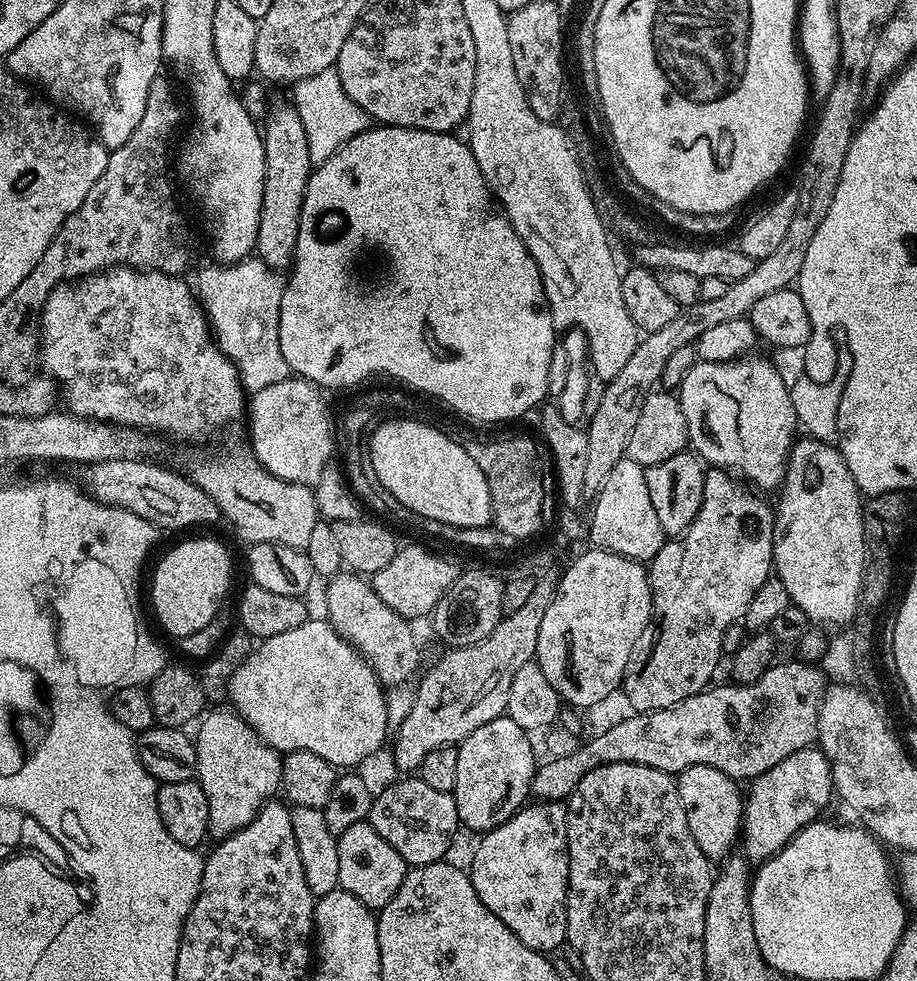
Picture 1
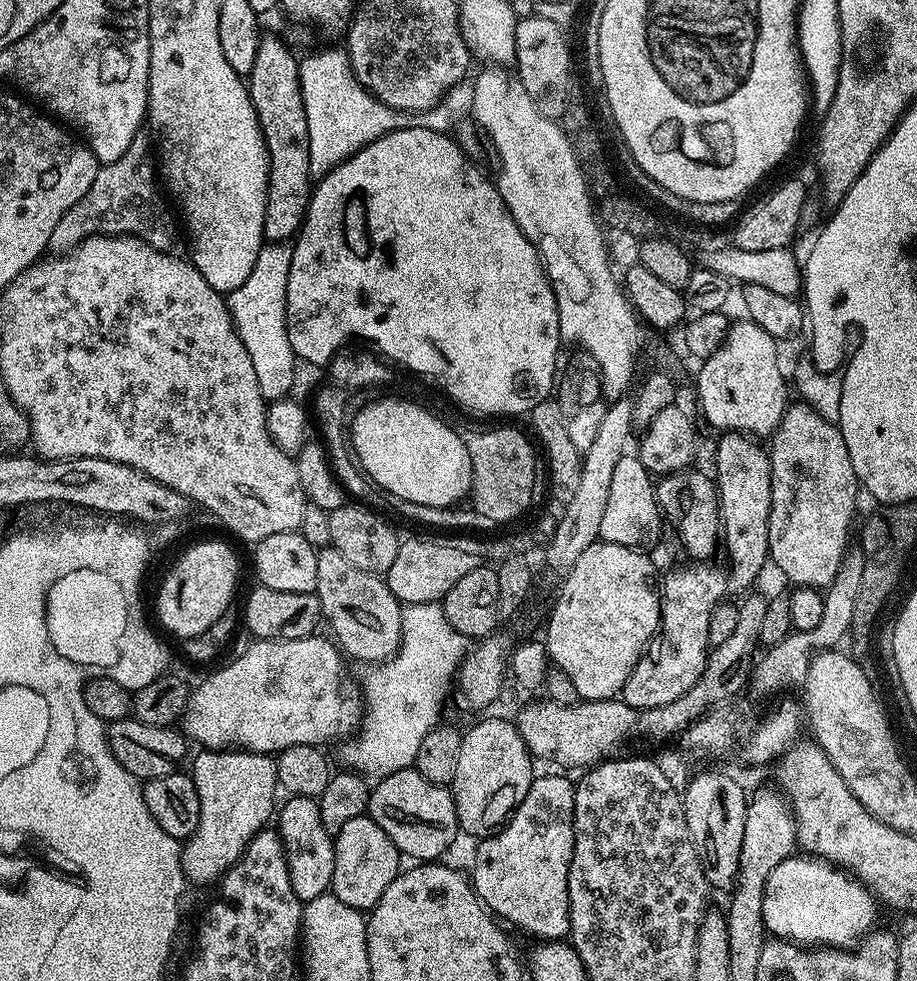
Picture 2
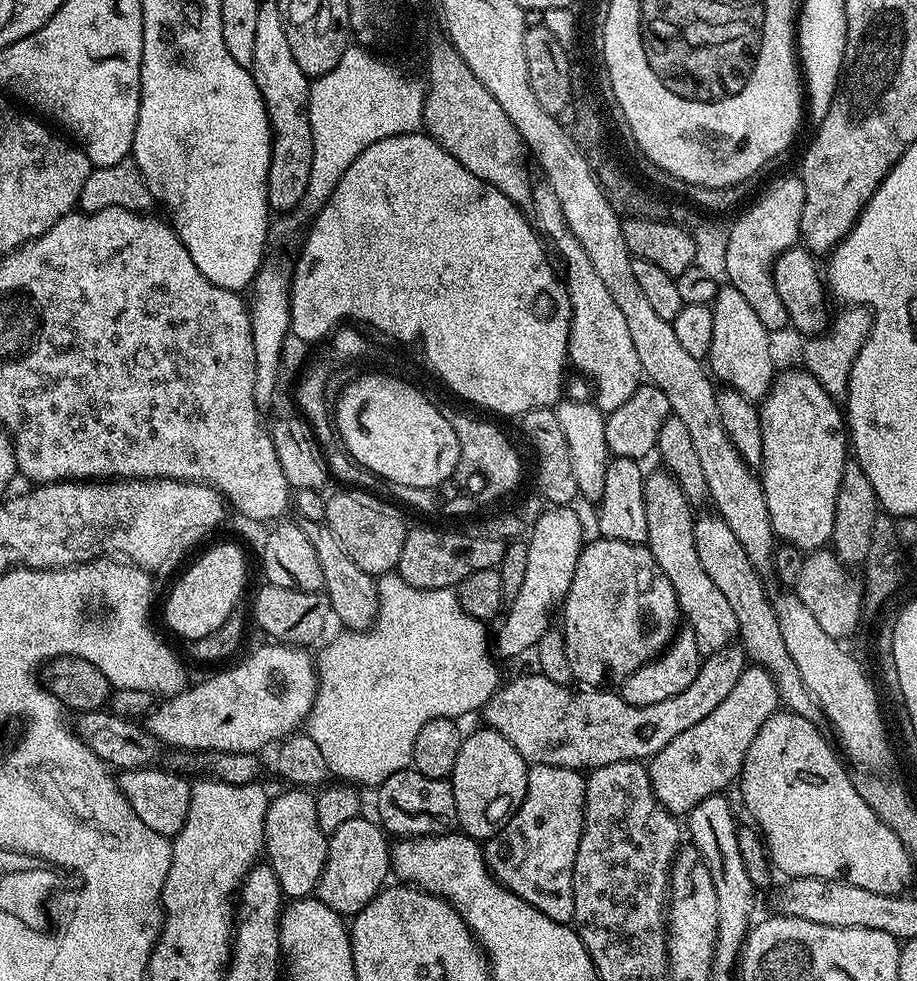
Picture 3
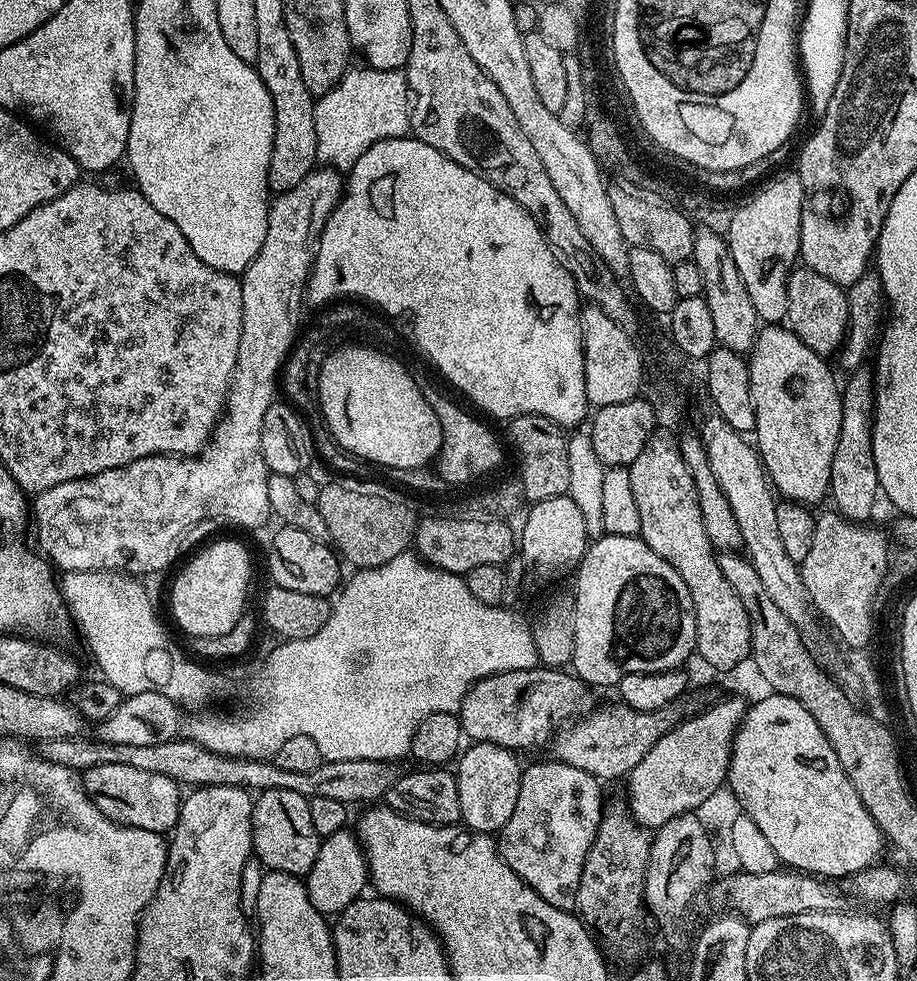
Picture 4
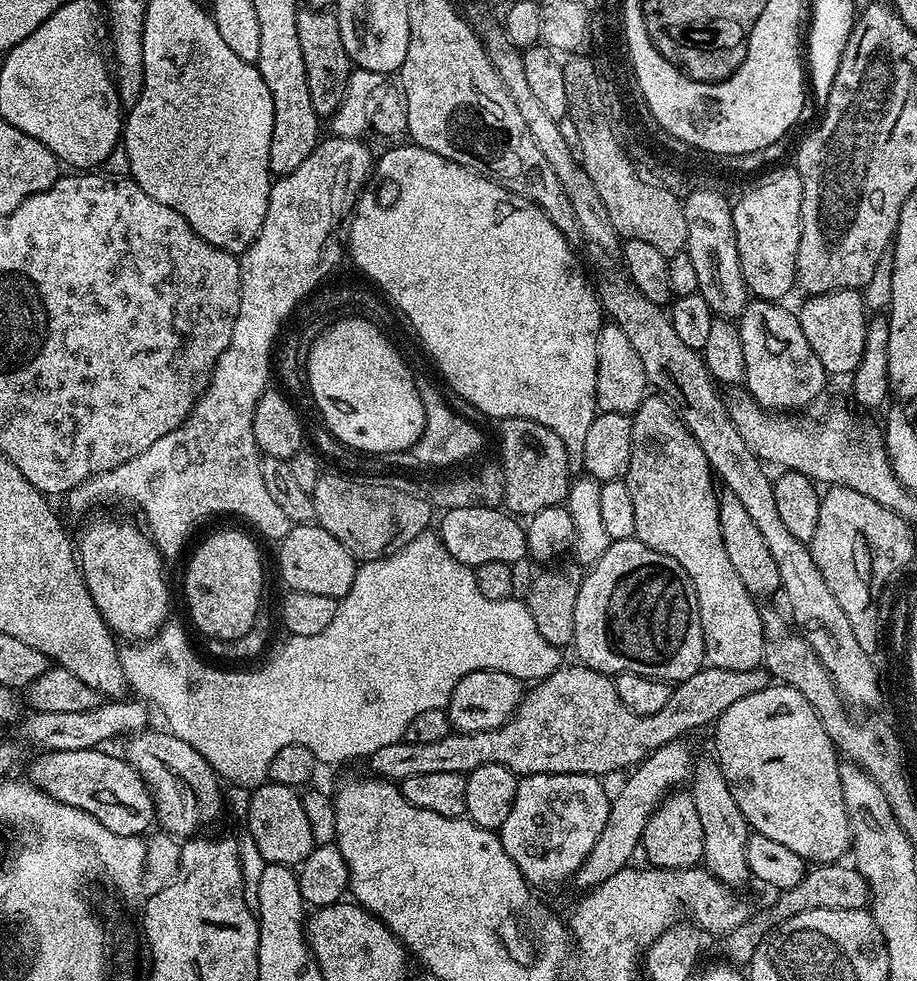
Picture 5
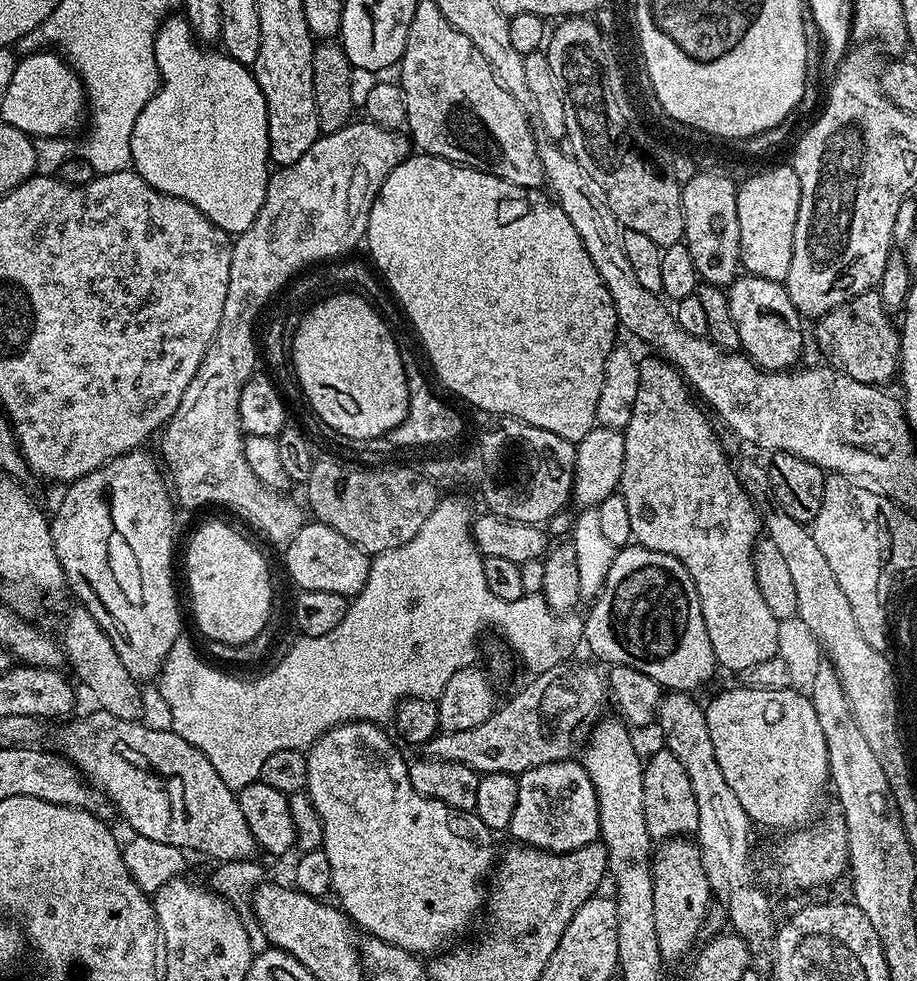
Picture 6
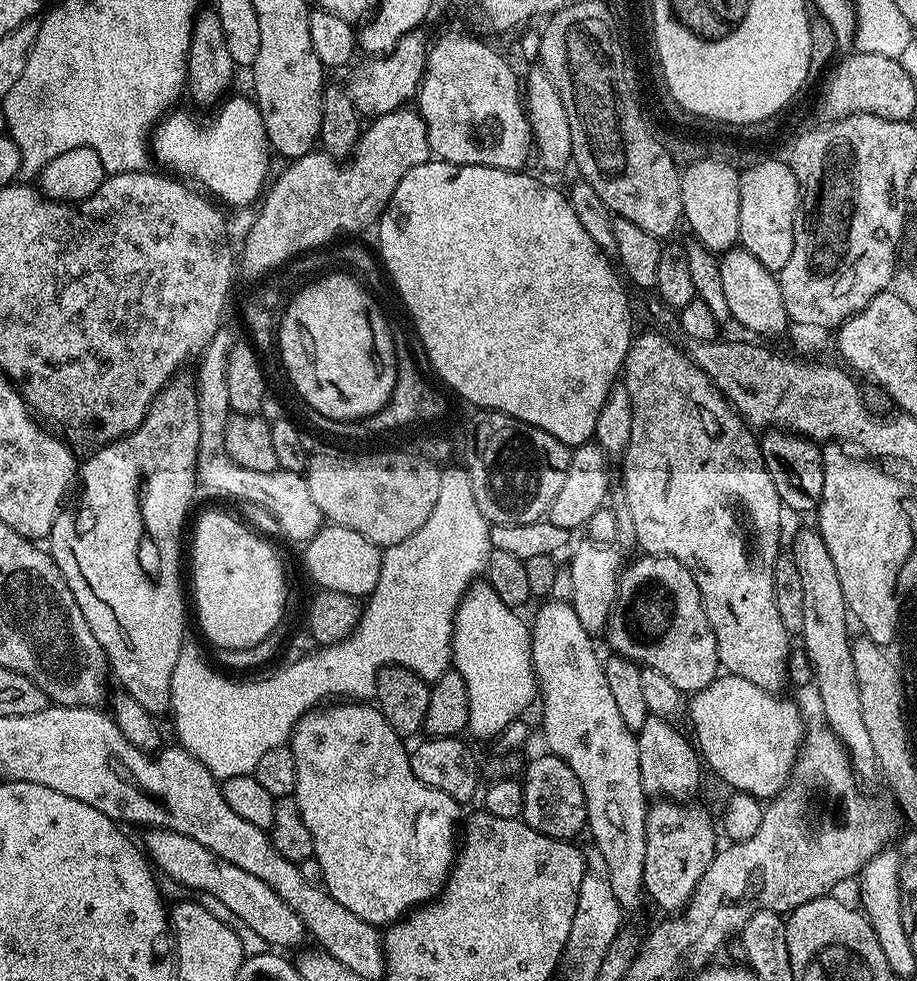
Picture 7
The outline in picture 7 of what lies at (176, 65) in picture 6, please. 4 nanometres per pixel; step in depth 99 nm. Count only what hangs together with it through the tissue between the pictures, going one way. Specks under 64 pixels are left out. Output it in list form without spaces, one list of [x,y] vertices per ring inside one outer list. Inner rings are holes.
[[[229,95],[213,111],[217,112],[209,120],[199,120],[188,112],[169,111],[156,125],[150,137],[151,155],[155,163],[157,160],[161,164],[161,169],[185,181],[195,182],[221,205],[233,204],[236,208],[244,208],[252,203],[255,205],[270,180],[270,149],[266,126],[262,122],[260,107],[255,99],[245,96]]]

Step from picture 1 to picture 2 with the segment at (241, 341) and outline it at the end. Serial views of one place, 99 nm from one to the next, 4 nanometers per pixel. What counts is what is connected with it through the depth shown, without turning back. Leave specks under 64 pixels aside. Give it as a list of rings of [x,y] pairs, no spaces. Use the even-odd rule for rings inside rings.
[[[265,243],[254,262],[254,270],[250,270],[250,278],[246,278],[246,282],[242,282],[242,286],[238,286],[226,296],[236,333],[240,335],[240,340],[246,346],[246,354],[250,354],[250,362],[254,362],[254,374],[258,374],[258,386],[262,390],[265,401],[268,402],[285,399],[291,393],[288,391],[296,384],[298,361],[290,346],[288,327],[286,326],[286,286],[288,285],[291,261],[292,250],[287,243]]]

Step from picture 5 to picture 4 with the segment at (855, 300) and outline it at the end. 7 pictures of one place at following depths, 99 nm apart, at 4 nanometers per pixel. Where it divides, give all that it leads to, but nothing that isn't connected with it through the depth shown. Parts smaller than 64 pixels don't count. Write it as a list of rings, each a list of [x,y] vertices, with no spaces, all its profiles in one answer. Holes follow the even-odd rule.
[[[797,266],[793,268],[786,286],[786,302],[788,303],[787,327],[810,350],[814,350],[825,358],[839,353],[846,335],[848,322],[848,293],[840,285],[830,282],[830,278],[822,278],[814,270]]]

